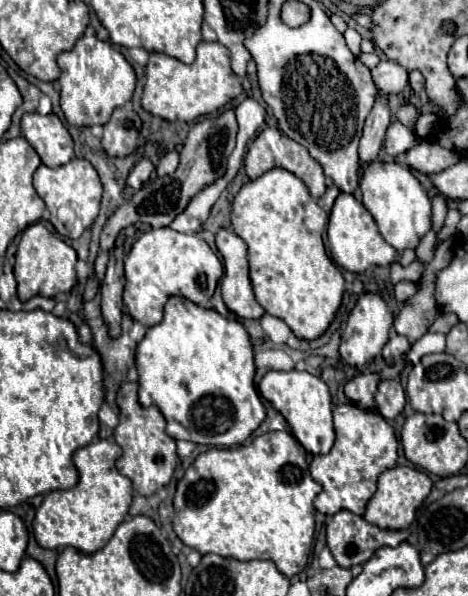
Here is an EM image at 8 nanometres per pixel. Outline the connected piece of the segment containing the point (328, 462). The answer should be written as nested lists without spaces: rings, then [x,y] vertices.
[[[341,404],[333,408],[333,422],[337,432],[335,446],[329,454],[314,455],[309,465],[313,480],[323,486],[323,492],[315,498],[315,508],[327,516],[339,510],[363,516],[367,502],[377,490],[379,474],[397,464],[399,442],[393,428],[375,410],[365,410],[355,404]]]

